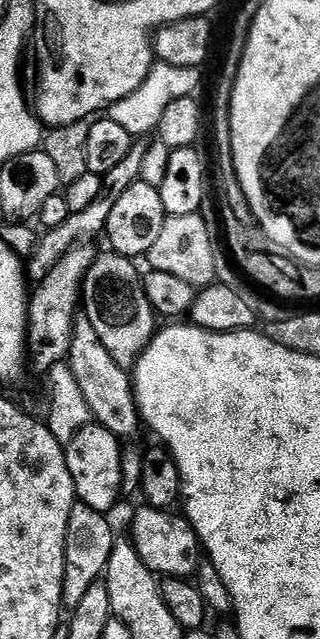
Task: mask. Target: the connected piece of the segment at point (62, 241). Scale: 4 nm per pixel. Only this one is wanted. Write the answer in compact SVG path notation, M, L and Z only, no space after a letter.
M139 145L132 146L131 152L125 157L125 161L121 161L121 165L117 165L113 169L109 169L109 173L103 176L103 193L97 197L97 201L93 201L93 205L89 205L89 209L81 209L80 211L72 211L71 216L61 225L50 228L45 236L42 236L35 245L35 251L26 264L25 271L32 280L38 281L46 277L53 269L53 265L57 265L57 261L71 251L72 247L82 244L90 235L102 236L107 230L107 222L109 221L109 213L113 209L115 199L121 197L121 193L125 193L125 189L129 189L129 185L140 182L139 174L141 173L141 157L143 156L143 147Z

